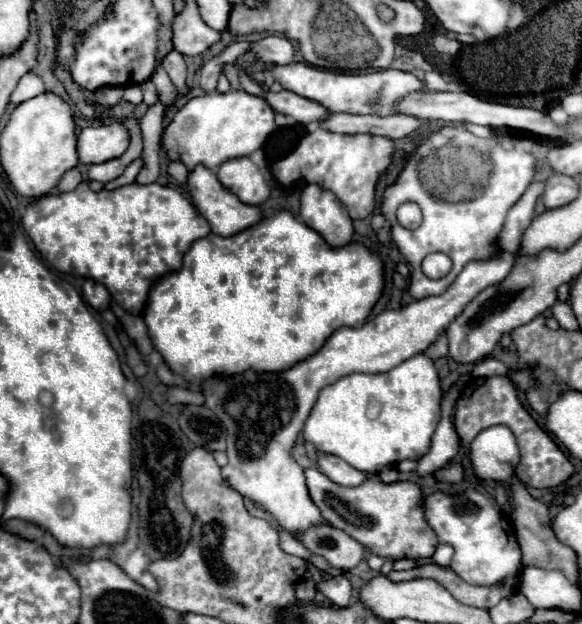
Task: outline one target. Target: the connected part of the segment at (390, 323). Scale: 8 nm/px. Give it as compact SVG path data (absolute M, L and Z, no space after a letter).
M501 252L491 260L471 262L443 296L423 298L401 310L385 310L361 328L339 328L313 356L307 356L281 374L247 370L241 374L215 376L205 382L205 406L213 410L227 430L229 462L223 466L225 470L221 468L221 474L229 486L241 496L259 502L291 534L325 522L309 496L303 468L291 454L291 448L303 430L321 388L353 372L389 372L407 358L425 352L439 332L445 330L455 316L459 316L461 308L465 308L469 300L473 300L483 288L499 284L509 274L515 264L515 256L517 254Z

